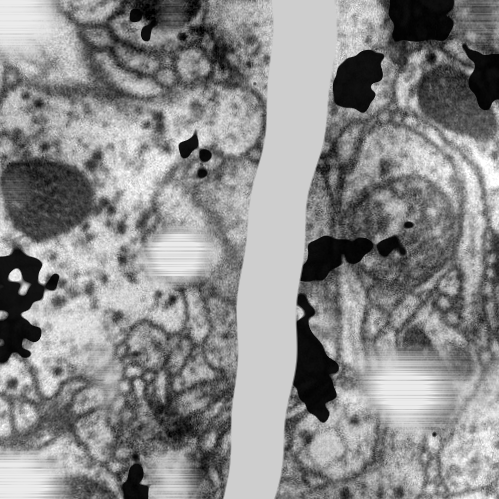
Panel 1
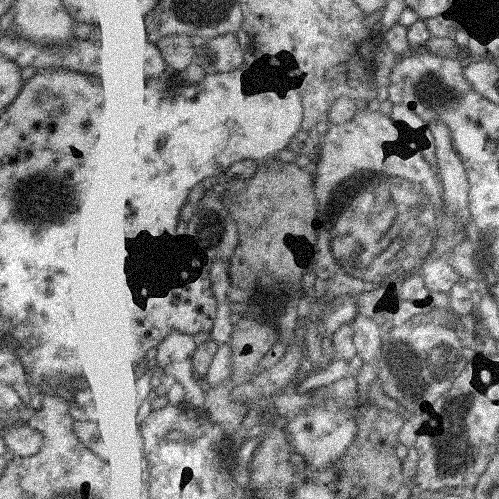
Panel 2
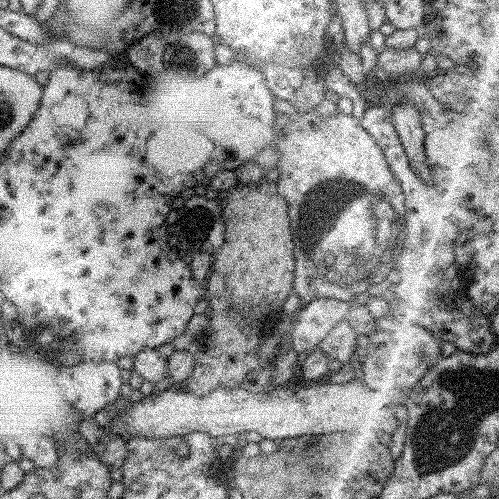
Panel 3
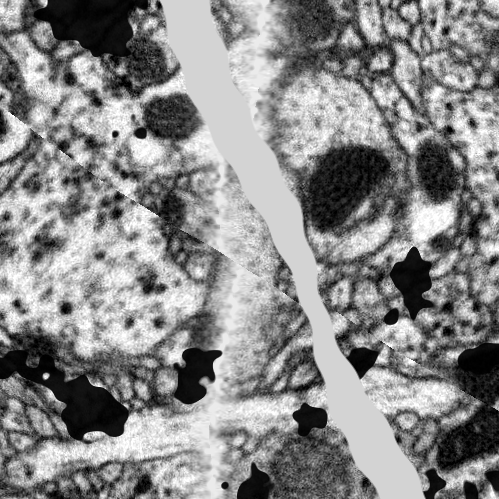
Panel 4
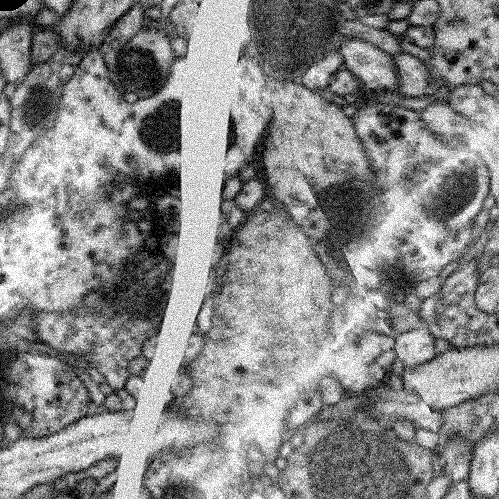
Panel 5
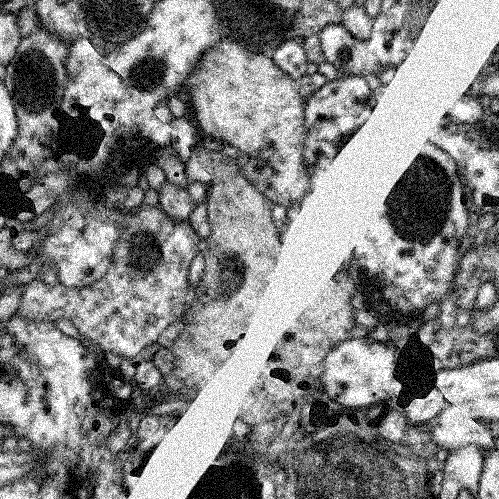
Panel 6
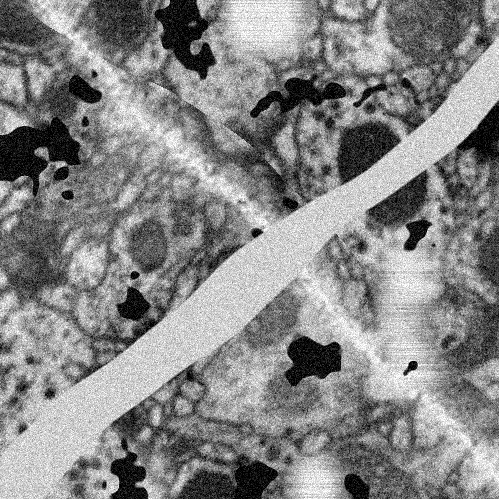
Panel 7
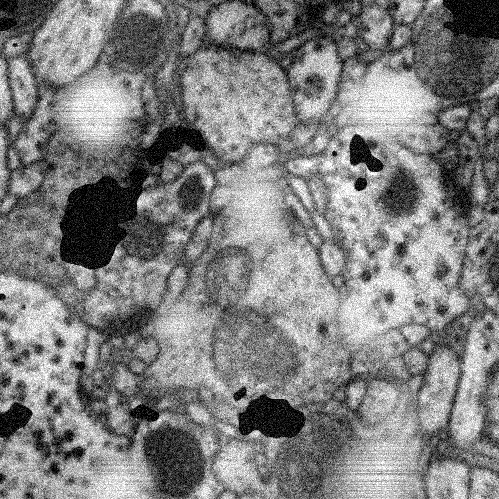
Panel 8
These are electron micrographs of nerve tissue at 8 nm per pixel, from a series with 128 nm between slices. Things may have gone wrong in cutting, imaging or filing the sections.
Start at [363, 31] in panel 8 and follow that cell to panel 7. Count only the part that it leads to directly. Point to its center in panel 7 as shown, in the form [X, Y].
[347, 6]

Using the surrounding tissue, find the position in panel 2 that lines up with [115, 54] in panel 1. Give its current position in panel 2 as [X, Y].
[159, 55]

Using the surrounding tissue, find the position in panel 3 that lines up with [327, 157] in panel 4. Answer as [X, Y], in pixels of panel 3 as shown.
[308, 193]

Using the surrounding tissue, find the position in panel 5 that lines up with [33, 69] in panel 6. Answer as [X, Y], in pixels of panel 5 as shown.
[32, 98]

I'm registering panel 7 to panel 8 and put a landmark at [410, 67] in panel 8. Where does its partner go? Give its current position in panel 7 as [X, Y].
[375, 32]

